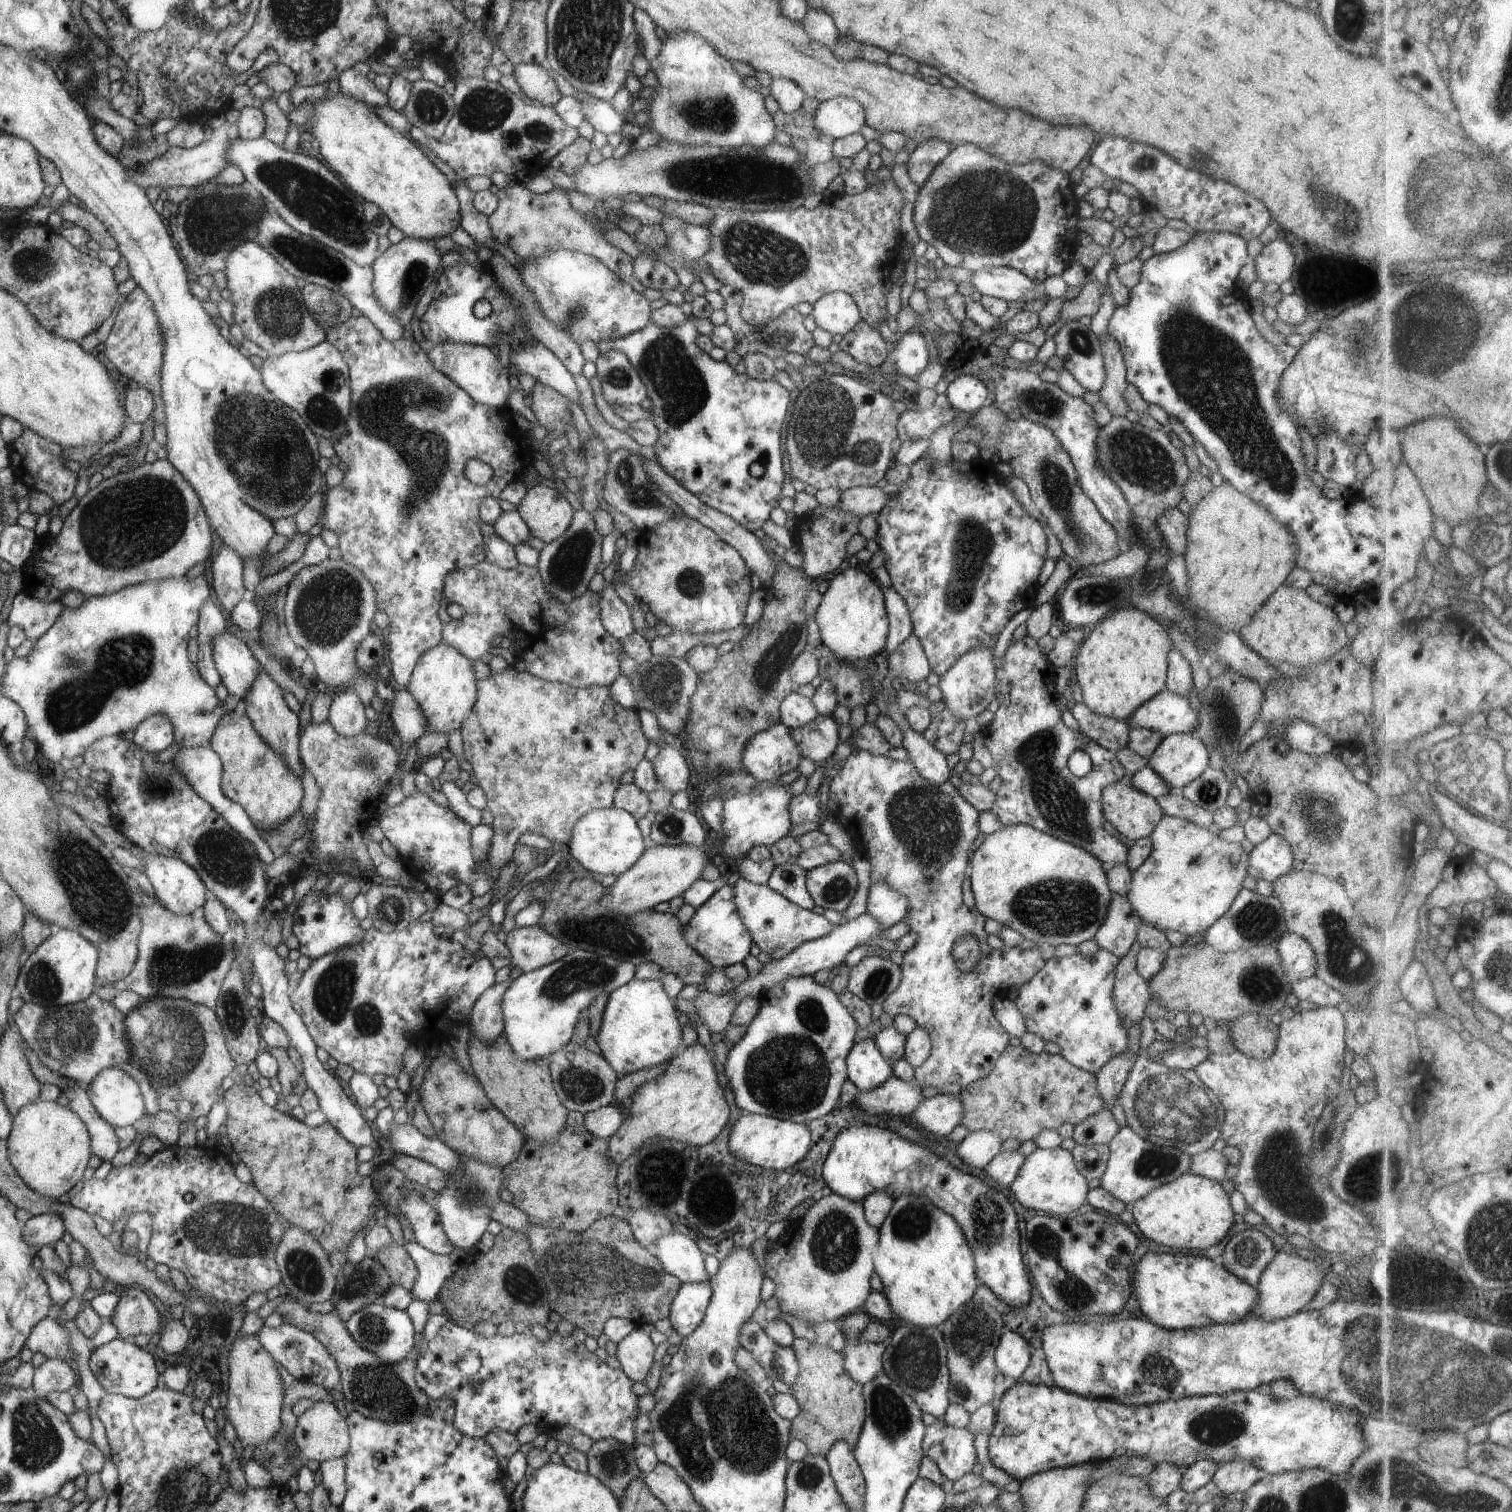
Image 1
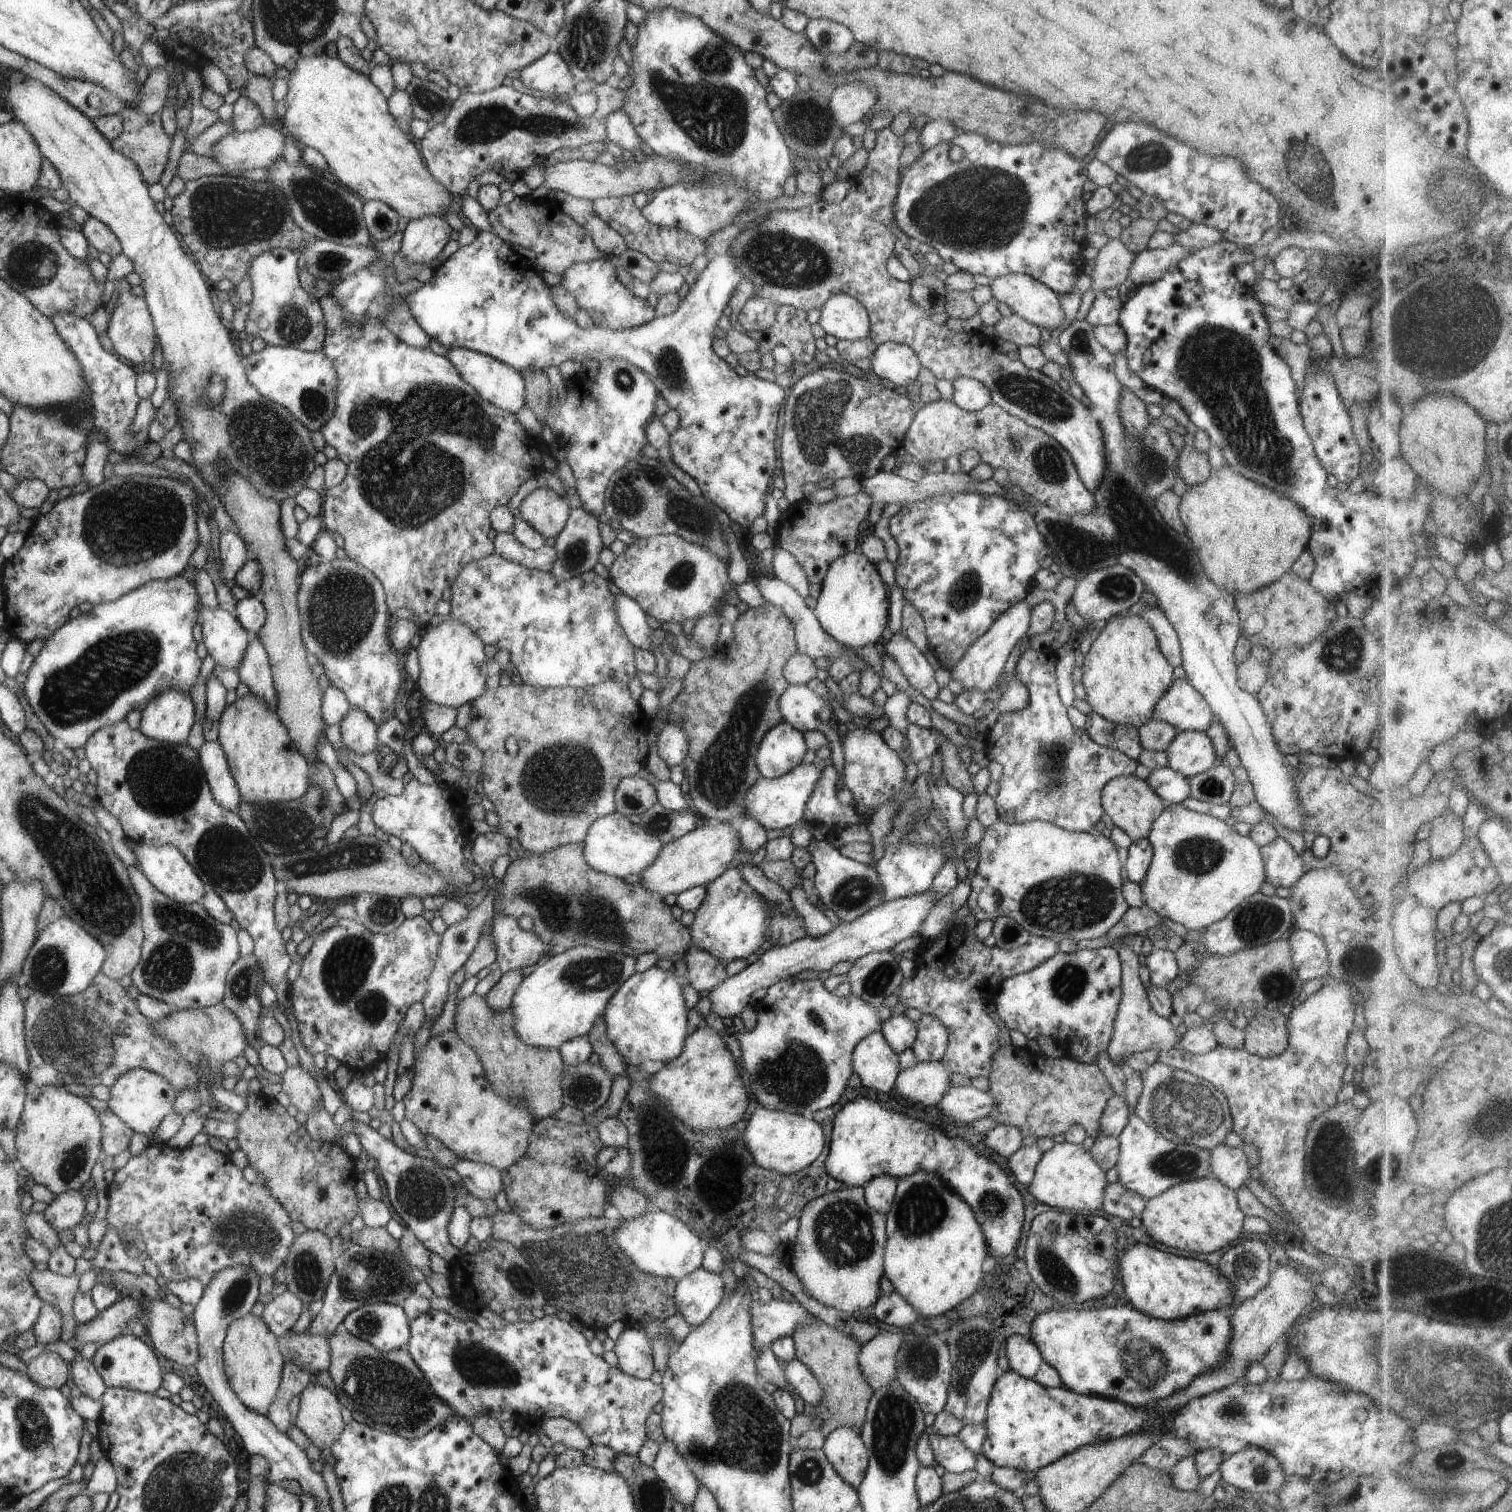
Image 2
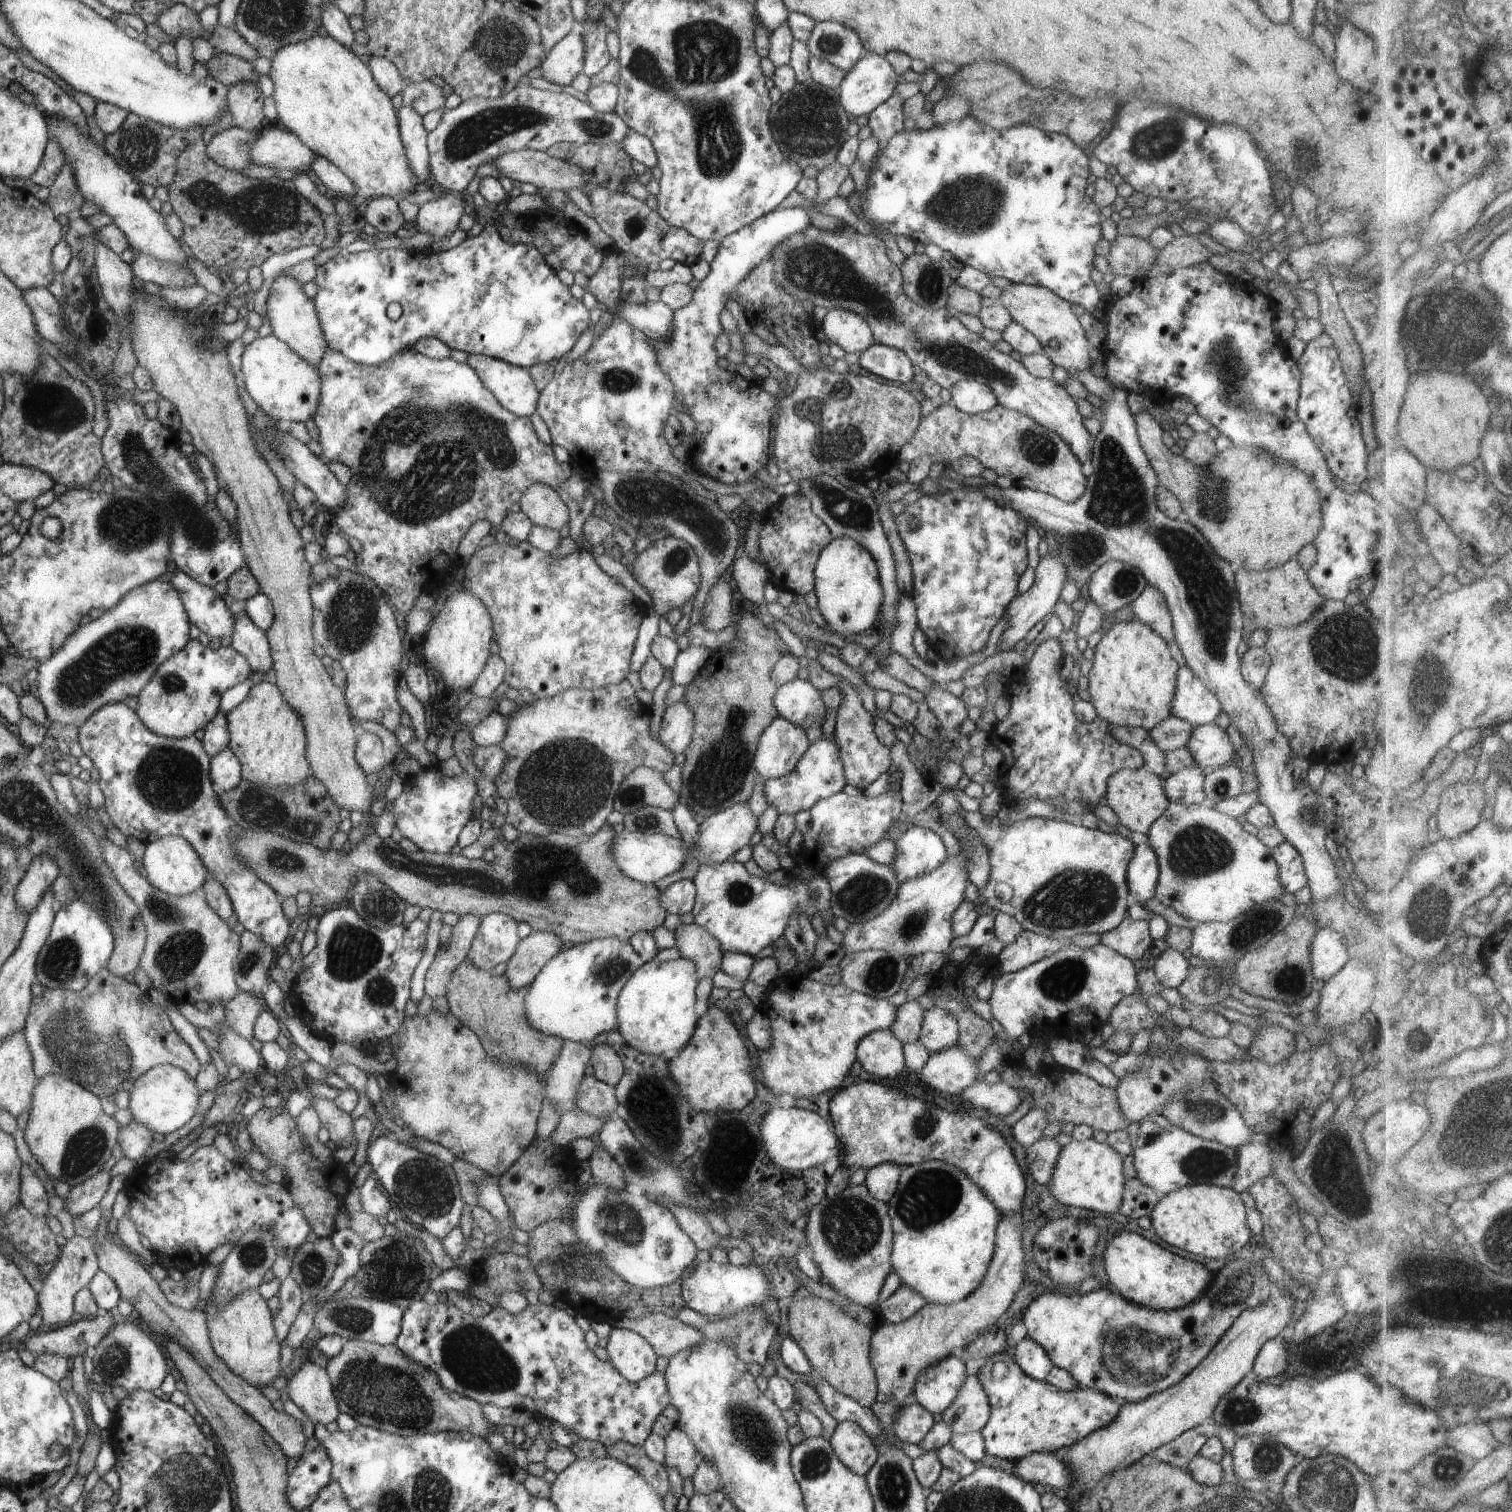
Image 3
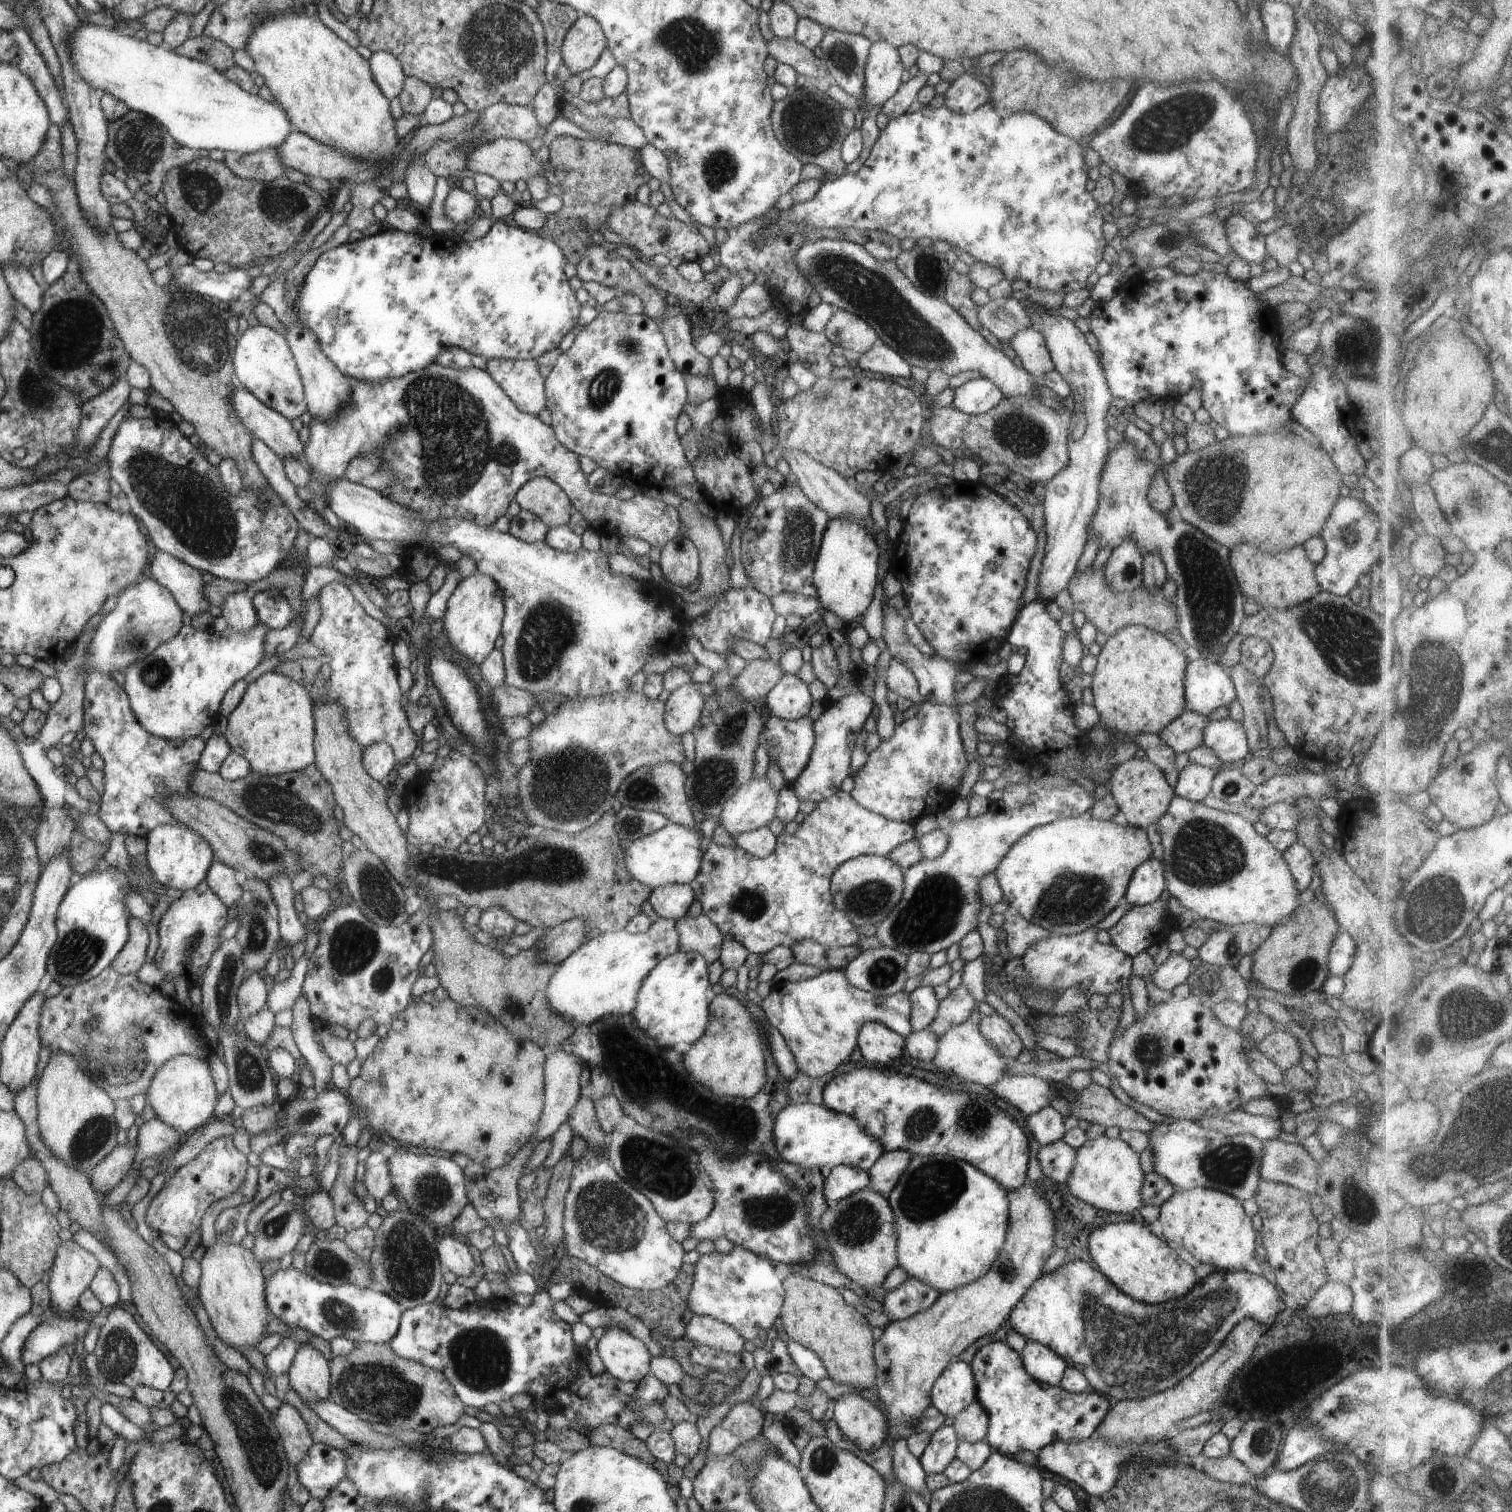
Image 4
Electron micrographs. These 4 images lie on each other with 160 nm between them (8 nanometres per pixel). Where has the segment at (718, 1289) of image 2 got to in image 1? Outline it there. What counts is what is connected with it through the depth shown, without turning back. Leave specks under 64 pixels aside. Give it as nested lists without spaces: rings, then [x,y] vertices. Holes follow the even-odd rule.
[[[681,1283],[669,1312],[669,1321],[674,1330],[686,1338],[698,1328],[708,1308],[713,1290],[711,1284]]]

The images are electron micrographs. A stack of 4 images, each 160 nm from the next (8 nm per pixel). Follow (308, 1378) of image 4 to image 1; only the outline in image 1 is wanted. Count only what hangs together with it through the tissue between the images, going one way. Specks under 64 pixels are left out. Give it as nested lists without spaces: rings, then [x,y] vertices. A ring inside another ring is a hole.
[[[316,1401],[314,1406],[296,1419],[293,1439],[302,1460],[316,1460],[322,1463],[345,1456],[351,1442],[349,1423],[348,1419],[340,1415],[334,1402]]]

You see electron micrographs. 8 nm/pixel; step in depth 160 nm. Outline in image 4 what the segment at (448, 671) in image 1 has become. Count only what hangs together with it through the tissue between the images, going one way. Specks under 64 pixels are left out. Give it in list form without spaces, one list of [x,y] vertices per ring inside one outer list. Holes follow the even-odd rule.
[[[476,573],[460,580],[451,592],[442,624],[445,624],[448,644],[464,658],[468,658],[472,664],[480,666],[495,649],[494,644],[501,634],[504,618],[505,603],[501,587],[489,576]]]

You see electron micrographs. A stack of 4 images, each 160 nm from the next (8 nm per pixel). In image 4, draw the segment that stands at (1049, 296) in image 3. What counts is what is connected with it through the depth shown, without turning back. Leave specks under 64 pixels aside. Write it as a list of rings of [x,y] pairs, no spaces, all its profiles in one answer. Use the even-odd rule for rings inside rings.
[[[1030,300],[1023,302],[1025,311],[1031,320],[1031,327],[1044,335],[1055,369],[1070,385],[1074,396],[1074,413],[1068,425],[1068,466],[1051,478],[1045,485],[1044,516],[1046,546],[1042,568],[1038,577],[1038,603],[1045,604],[1068,588],[1068,583],[1076,574],[1078,559],[1082,556],[1087,543],[1087,534],[1091,518],[1098,506],[1100,496],[1099,480],[1110,450],[1106,418],[1108,408],[1114,398],[1110,392],[1100,358],[1097,356],[1085,335],[1076,327],[1073,320]]]

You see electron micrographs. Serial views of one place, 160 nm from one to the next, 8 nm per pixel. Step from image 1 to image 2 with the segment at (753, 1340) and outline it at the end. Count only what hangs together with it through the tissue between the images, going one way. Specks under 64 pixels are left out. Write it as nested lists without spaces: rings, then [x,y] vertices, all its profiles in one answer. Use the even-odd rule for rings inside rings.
[[[798,1359],[780,1361],[780,1364],[788,1384],[803,1398],[805,1403],[814,1406],[823,1401],[826,1397],[823,1389],[807,1366],[804,1366]]]

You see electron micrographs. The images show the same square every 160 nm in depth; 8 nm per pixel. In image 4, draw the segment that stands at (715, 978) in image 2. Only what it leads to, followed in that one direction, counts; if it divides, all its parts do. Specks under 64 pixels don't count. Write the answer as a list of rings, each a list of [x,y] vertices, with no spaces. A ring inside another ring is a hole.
[[[706,916],[690,919],[682,917],[676,921],[680,951],[701,954],[709,966],[721,955],[723,936],[718,927]]]

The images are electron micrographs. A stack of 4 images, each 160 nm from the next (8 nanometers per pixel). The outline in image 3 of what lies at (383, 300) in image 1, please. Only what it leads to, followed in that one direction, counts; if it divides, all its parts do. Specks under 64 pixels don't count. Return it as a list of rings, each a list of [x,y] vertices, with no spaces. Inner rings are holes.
[[[445,194],[437,200],[422,204],[416,220],[409,229],[411,233],[428,234],[433,243],[457,230],[462,214],[464,214],[462,195]]]

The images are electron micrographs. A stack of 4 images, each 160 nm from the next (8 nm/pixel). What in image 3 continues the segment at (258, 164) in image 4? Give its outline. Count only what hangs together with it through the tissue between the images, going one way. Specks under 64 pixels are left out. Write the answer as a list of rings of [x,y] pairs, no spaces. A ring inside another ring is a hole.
[[[233,124],[221,133],[215,134],[210,142],[205,144],[205,150],[221,167],[240,173],[245,166],[252,163],[249,146],[257,136],[257,132],[247,131]]]

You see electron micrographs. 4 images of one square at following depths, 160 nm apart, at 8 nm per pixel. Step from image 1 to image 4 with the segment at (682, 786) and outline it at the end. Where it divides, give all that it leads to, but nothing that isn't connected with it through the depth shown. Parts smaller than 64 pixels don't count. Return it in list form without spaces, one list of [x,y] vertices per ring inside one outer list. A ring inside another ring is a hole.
[[[696,683],[679,686],[665,702],[665,727],[669,733],[682,737],[690,732],[700,718],[705,697]]]

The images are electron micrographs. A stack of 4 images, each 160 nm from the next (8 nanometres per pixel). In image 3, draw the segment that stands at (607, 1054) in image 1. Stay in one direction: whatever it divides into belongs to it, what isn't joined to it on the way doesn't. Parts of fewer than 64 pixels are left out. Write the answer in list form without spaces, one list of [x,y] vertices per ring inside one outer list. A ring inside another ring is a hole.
[[[679,957],[677,960],[661,962],[657,958],[644,963],[635,970],[620,991],[617,1000],[617,1028],[620,1036],[629,1047],[634,1046],[636,1050],[644,1054],[662,1057],[668,1054],[668,1058],[677,1056],[679,1050],[690,1042],[691,1034],[694,1032],[697,1016],[694,1012],[696,1003],[695,988],[699,982],[696,965],[689,960]]]

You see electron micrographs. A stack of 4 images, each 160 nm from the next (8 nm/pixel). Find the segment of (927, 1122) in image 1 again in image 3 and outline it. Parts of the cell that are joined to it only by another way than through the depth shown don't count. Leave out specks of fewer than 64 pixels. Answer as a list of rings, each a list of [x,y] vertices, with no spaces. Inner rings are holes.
[[[976,1080],[968,1088],[959,1094],[960,1099],[969,1102],[973,1107],[982,1108],[988,1114],[994,1116],[1006,1116],[1014,1112],[1023,1099],[1020,1091],[1000,1081],[986,1083],[984,1080]]]

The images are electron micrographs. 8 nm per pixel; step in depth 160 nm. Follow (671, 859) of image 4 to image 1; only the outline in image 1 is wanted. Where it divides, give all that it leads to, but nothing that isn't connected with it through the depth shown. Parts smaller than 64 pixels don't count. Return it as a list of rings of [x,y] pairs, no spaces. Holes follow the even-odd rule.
[[[614,806],[590,811],[574,825],[566,846],[567,854],[594,874],[598,872],[604,876],[614,874],[618,877],[635,864],[650,843],[642,836],[636,822],[634,815]]]

